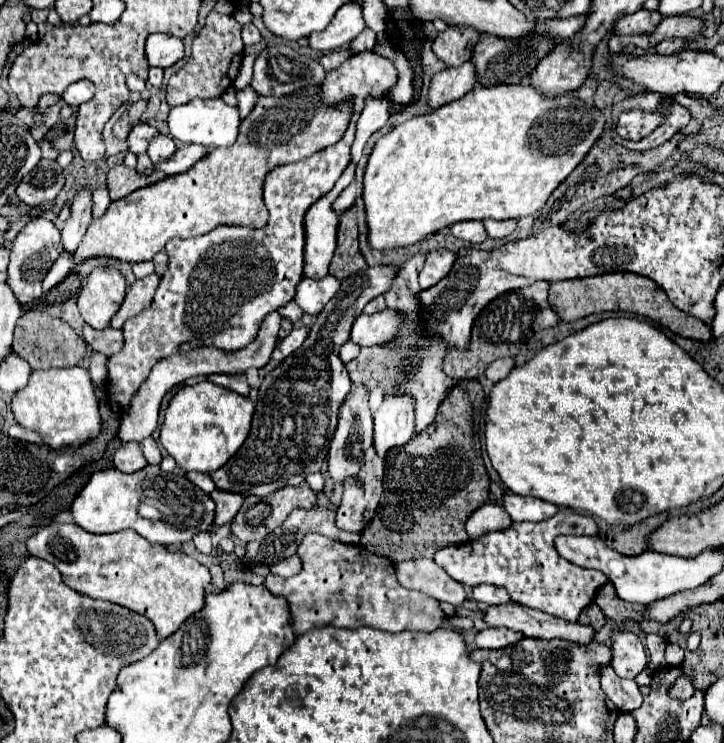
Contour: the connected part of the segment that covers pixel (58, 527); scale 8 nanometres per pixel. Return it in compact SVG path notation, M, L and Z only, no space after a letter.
M53 522L53 524L41 528L35 536L31 536L27 540L27 550L35 558L51 562L63 574L63 582L69 588L73 588L81 594L87 594L89 598L109 600L113 604L125 606L125 608L149 618L155 626L157 636L161 636L161 638L171 636L175 630L179 630L179 626L191 614L199 612L205 606L205 584L211 582L211 574L203 564L199 564L197 560L193 560L191 556L187 556L183 552L169 552L167 548L163 548L159 544L155 544L155 546L149 544L135 530L123 530L123 532L113 532L113 534L91 534L91 532L81 530L73 522L71 524Z

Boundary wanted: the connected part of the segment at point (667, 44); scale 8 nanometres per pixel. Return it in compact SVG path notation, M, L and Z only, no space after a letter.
M669 38L669 40L663 40L661 44L657 44L657 52L659 54L675 54L679 50L683 50L689 42L683 42L683 38Z

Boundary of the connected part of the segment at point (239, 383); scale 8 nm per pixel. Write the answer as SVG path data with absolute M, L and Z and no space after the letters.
M211 374L211 376L207 376L207 378L209 378L213 384L219 384L219 386L223 386L223 388L229 388L229 390L241 394L241 396L249 396L251 386L247 384L247 380L245 380L243 374Z

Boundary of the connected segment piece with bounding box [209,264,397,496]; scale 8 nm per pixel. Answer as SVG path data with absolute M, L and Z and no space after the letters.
M381 264L341 282L339 292L321 310L303 346L265 376L245 444L223 468L209 474L219 490L265 496L283 486L299 486L311 472L321 470L337 428L339 406L351 388L345 364L339 360L339 348L349 340L351 324L365 304L385 294L395 276L397 266Z

